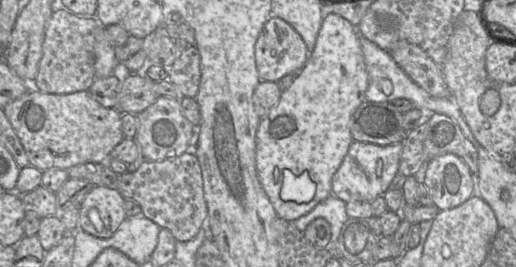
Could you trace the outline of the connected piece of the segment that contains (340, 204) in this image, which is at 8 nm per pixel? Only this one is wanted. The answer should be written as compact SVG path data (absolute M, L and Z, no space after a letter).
M332 194L318 203L306 215L292 221L292 224L297 230L304 232L307 226L317 218L324 218L330 224L331 238L325 248L336 248L342 226L349 218L346 213L346 202Z

